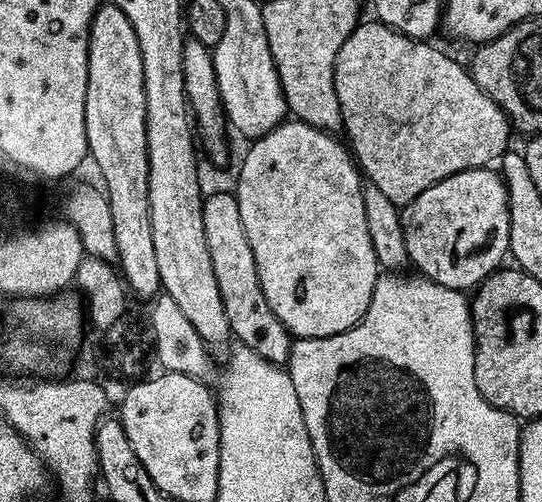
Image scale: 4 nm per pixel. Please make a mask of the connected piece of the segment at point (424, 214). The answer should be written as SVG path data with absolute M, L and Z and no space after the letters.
M491 167L467 169L440 180L403 205L400 213L411 265L423 277L453 290L477 287L501 267L509 253L506 183Z

